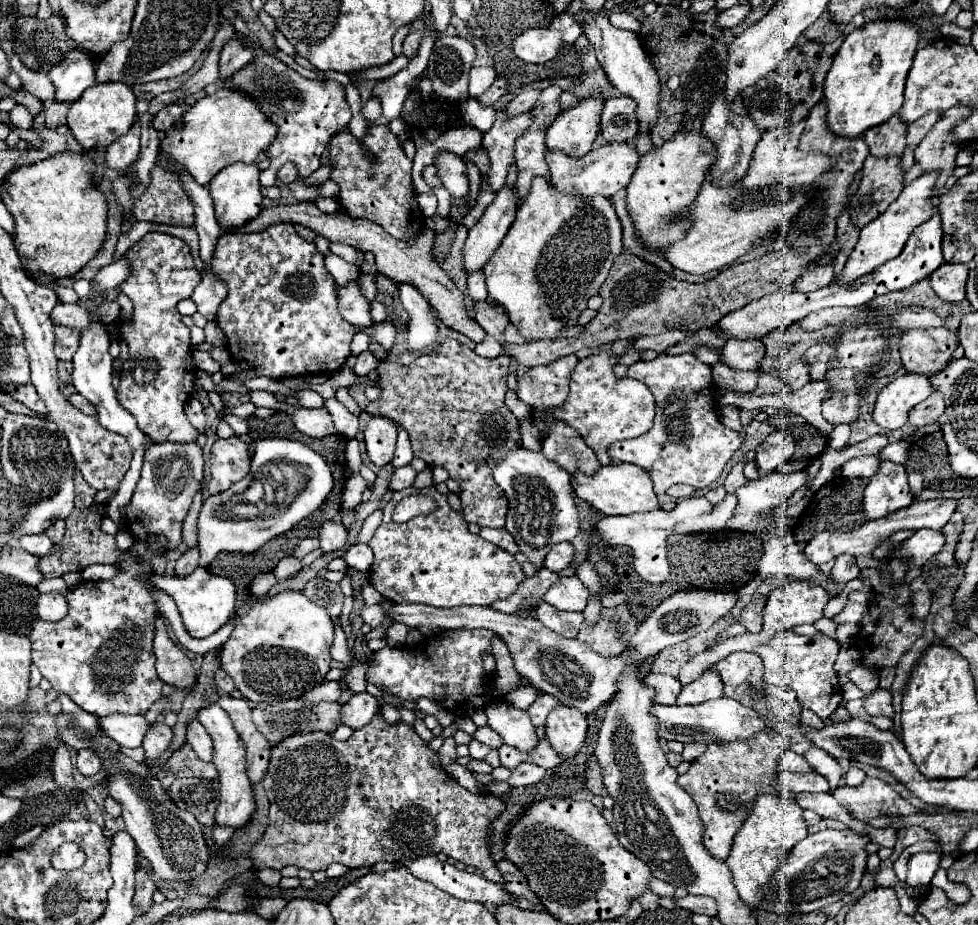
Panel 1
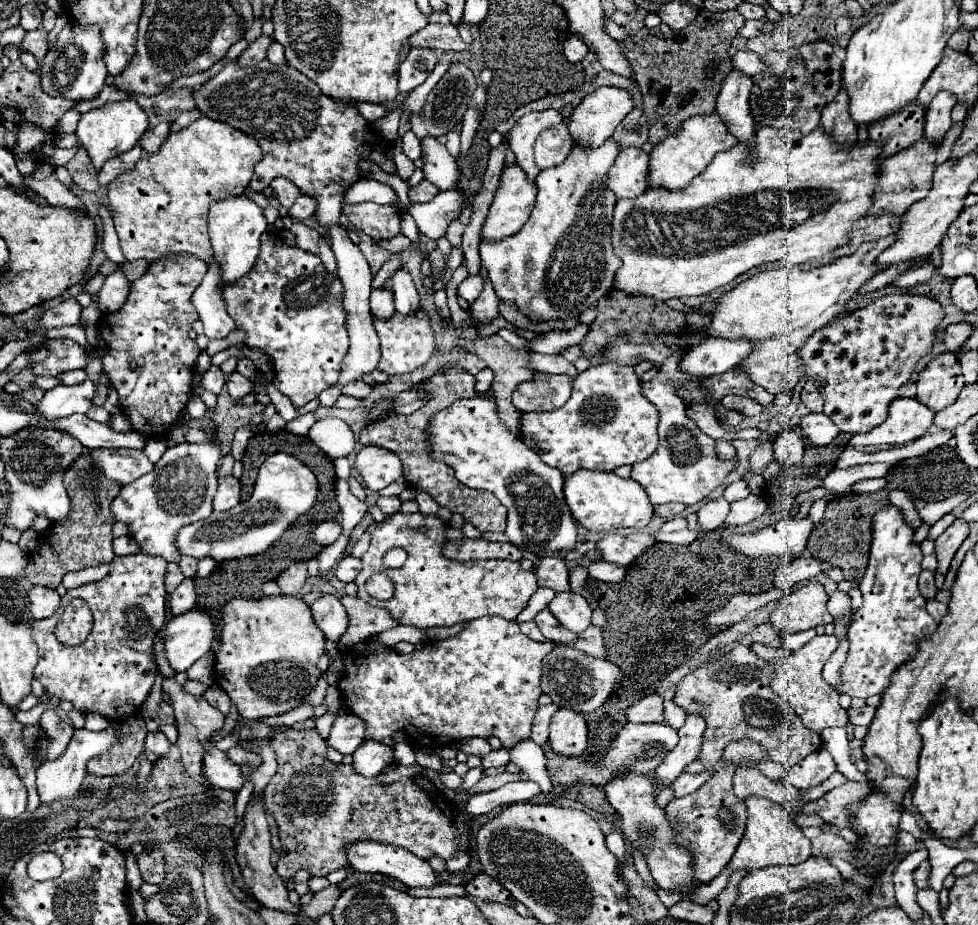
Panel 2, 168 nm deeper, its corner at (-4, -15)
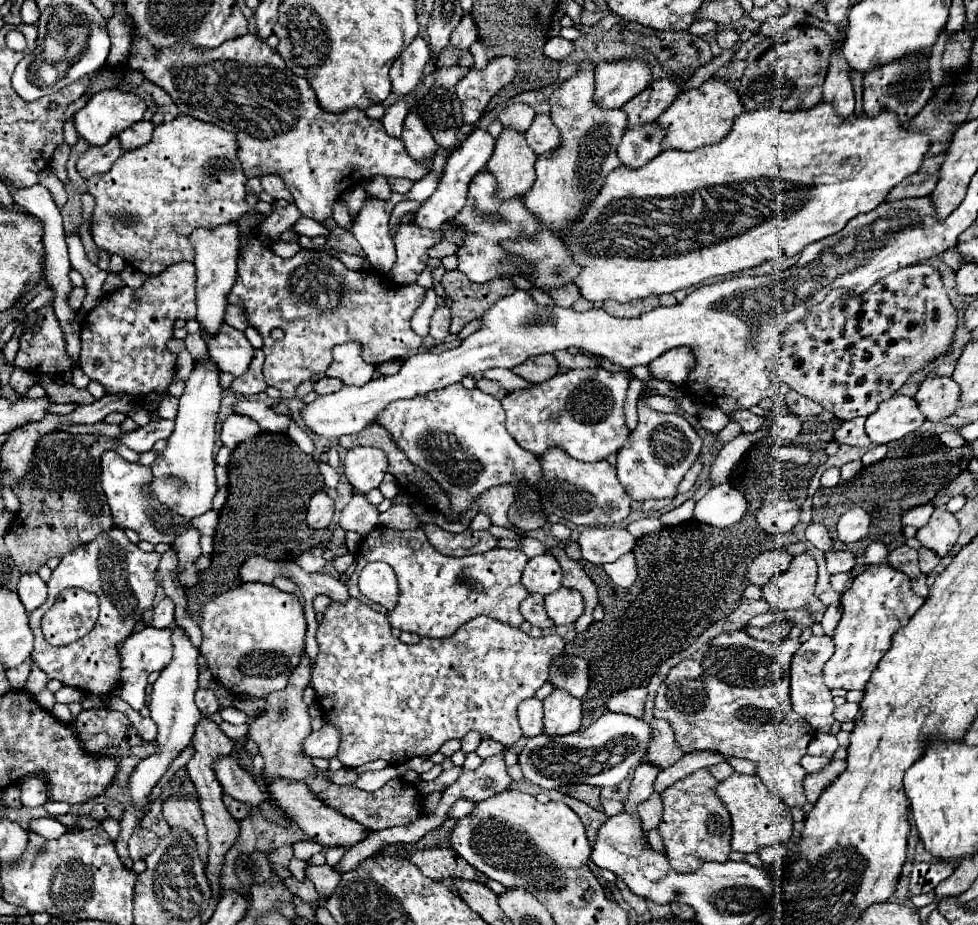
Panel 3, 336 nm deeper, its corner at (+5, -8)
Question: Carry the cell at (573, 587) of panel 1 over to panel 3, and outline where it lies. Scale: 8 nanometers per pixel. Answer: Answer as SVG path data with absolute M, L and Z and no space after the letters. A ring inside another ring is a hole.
M559 588L547 594L547 616L555 626L573 624L583 614L583 596L577 590Z

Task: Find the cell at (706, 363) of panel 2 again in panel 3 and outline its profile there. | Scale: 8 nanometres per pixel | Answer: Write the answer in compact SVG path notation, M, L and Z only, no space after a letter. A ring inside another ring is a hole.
M687 348L669 350L669 352L661 354L657 360L653 360L647 368L649 368L651 376L657 380L681 384L681 382L685 382L689 368L693 368L693 354Z

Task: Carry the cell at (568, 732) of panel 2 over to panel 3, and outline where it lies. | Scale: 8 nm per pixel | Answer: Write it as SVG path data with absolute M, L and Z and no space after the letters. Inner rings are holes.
M553 690L545 700L545 734L573 734L581 728L581 700L565 690Z

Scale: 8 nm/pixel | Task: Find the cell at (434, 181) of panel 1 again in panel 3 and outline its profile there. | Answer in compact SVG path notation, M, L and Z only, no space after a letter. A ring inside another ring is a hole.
M389 178L389 186L391 186L393 192L407 194L413 188L413 182L411 180L405 180L405 178Z

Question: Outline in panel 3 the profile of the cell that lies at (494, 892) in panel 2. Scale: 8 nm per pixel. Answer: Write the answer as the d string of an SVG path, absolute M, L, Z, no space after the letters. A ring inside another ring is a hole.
M427 848L427 850L415 850L409 854L409 860L421 868L421 872L433 880L443 878L467 878L485 882L481 874L475 874L475 868L471 864L465 864L453 848Z

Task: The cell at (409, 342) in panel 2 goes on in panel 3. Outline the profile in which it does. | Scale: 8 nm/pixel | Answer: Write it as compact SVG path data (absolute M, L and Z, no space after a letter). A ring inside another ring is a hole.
M253 238L241 252L239 260L239 276L229 294L229 304L237 304L247 312L249 324L259 330L263 336L263 376L267 386L279 388L283 398L293 398L297 384L303 380L311 380L323 374L333 362L333 346L343 342L359 342L363 346L361 353L365 362L377 366L387 360L405 360L417 354L423 338L411 330L411 318L415 310L425 300L425 288L415 284L393 284L387 274L369 270L351 270L339 258L331 256L323 250L305 250L301 248L293 258L279 258L271 252L271 248L263 248L263 244ZM271 330L283 330L281 340L271 338Z

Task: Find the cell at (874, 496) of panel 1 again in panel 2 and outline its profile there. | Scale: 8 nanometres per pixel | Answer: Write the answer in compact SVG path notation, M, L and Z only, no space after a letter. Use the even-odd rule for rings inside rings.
M886 505L872 517L872 545L870 545L870 561L866 567L866 573L860 581L860 591L864 595L864 605L854 613L854 621L850 625L848 641L850 651L846 657L846 663L842 665L842 679L844 685L836 687L840 693L848 693L852 697L868 699L872 695L884 693L884 689L890 685L890 677L894 671L914 659L920 651L920 641L924 637L930 637L936 633L938 623L928 615L926 611L926 599L918 591L918 575L922 571L922 551L920 545L914 541L914 529L906 523L904 513L894 507Z

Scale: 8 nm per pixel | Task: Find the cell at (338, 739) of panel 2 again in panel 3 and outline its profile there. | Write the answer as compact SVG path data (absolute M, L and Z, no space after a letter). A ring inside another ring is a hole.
M325 724L319 732L311 732L303 740L303 752L309 758L333 758L339 748L339 732L331 724Z

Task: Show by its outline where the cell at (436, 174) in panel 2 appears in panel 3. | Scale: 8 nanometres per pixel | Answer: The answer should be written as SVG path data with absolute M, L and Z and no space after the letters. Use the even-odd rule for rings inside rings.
M409 110L409 114L405 116L401 138L405 142L407 152L415 160L427 160L437 152L437 144L435 144L433 136L429 136L429 130L425 128L421 118L413 110Z

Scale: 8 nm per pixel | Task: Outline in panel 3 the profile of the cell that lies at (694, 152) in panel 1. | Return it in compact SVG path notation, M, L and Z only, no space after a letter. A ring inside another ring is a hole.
M707 78L699 88L685 90L677 96L677 100L659 116L659 124L667 128L667 136L663 140L663 150L695 150L701 146L711 146L723 140L735 122L735 118L743 112L743 104L735 92L735 88L721 78Z

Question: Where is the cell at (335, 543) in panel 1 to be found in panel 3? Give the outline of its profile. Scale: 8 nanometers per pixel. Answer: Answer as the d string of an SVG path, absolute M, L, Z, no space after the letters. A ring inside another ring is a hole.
M325 490L313 494L307 508L307 524L311 528L327 528L333 520L333 500Z

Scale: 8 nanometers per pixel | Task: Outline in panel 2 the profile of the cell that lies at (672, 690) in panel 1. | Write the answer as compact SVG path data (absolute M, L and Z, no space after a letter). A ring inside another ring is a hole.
M656 693L646 695L644 699L636 701L628 709L626 719L630 723L662 723L664 721L664 699Z

